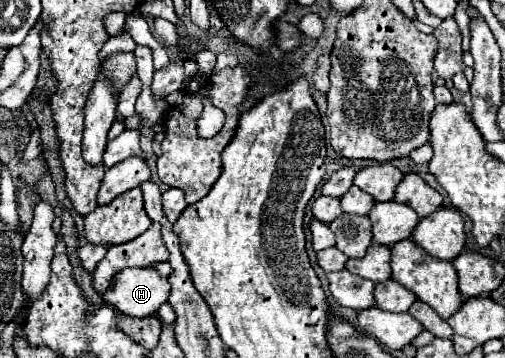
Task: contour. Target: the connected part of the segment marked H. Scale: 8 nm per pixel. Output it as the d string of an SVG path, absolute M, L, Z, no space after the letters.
M123 269L119 277L113 277L103 301L129 317L149 317L167 301L169 293L169 281L157 269Z

